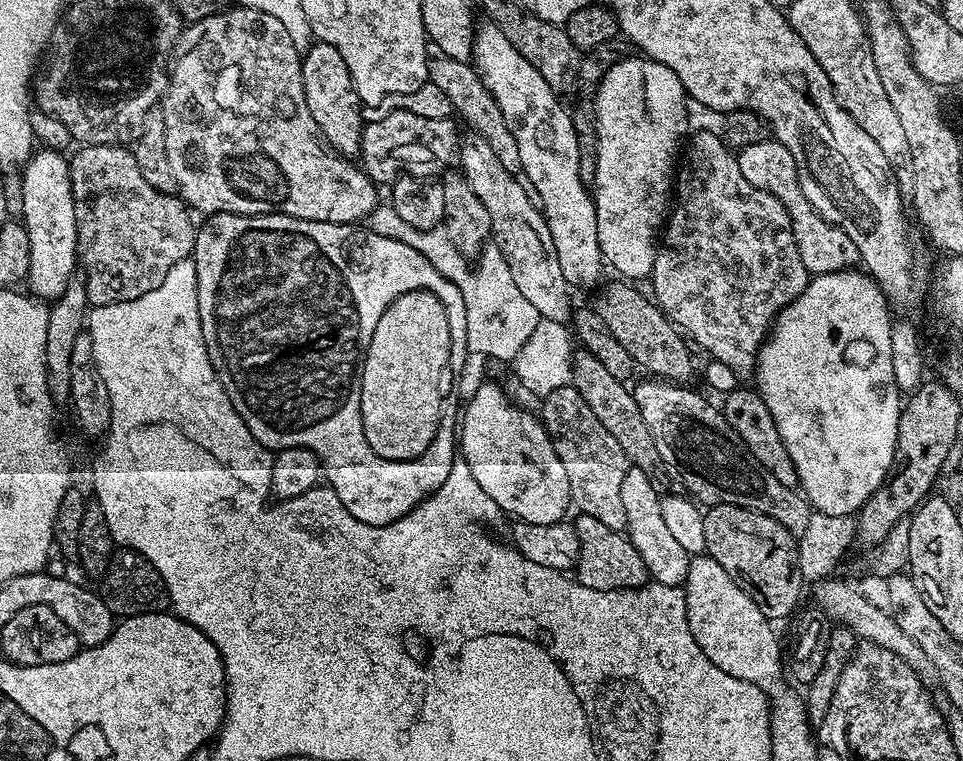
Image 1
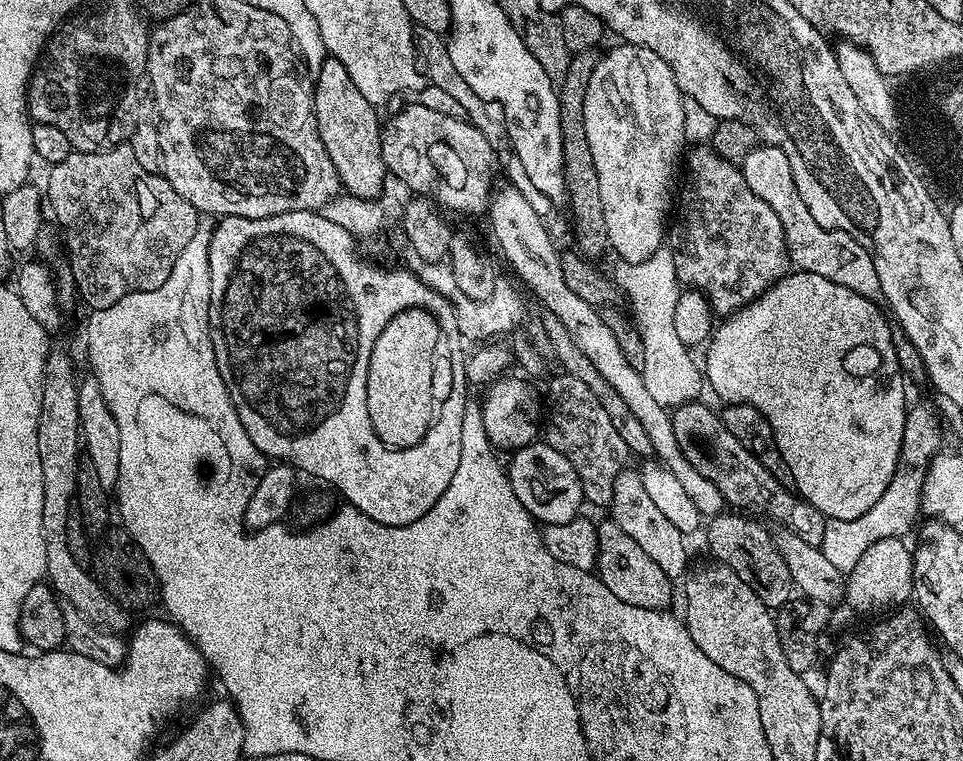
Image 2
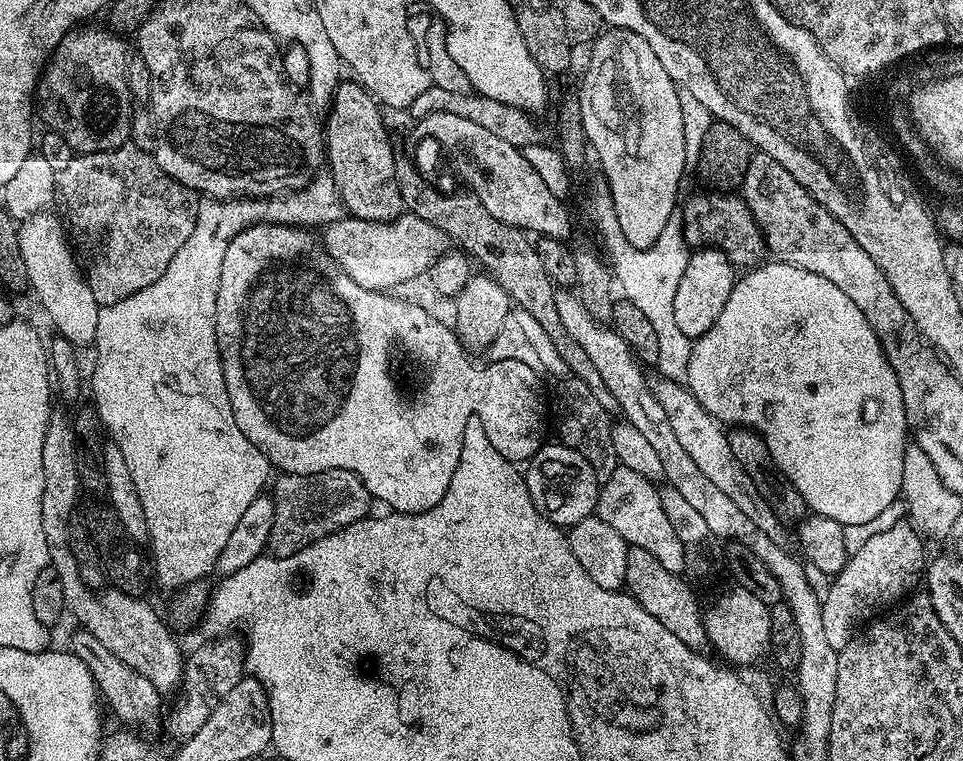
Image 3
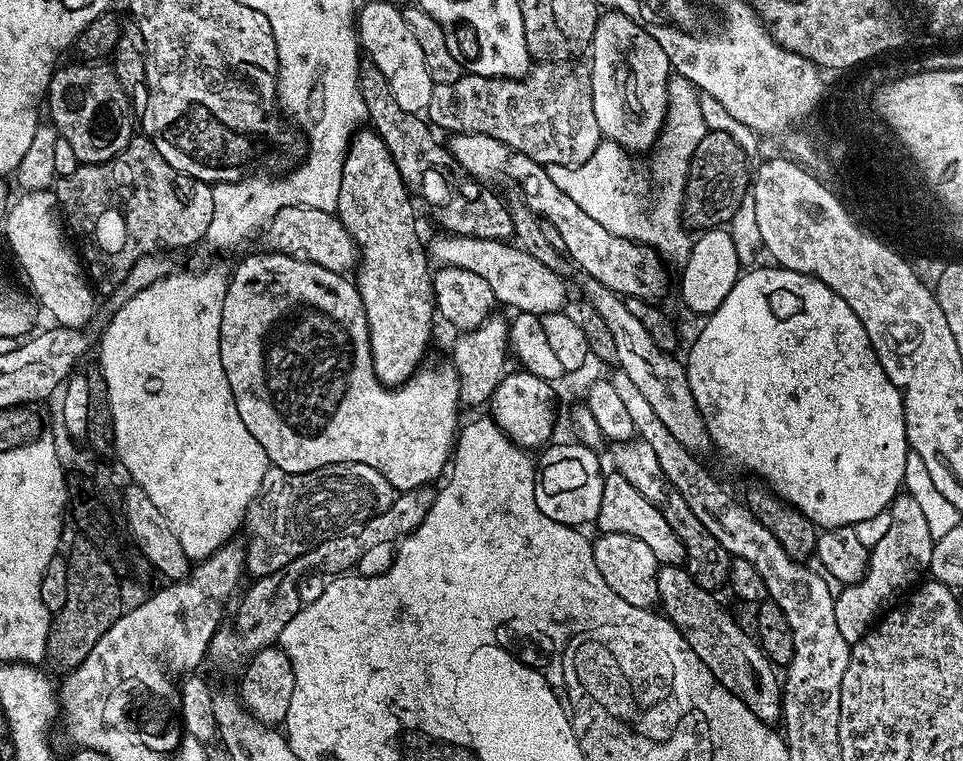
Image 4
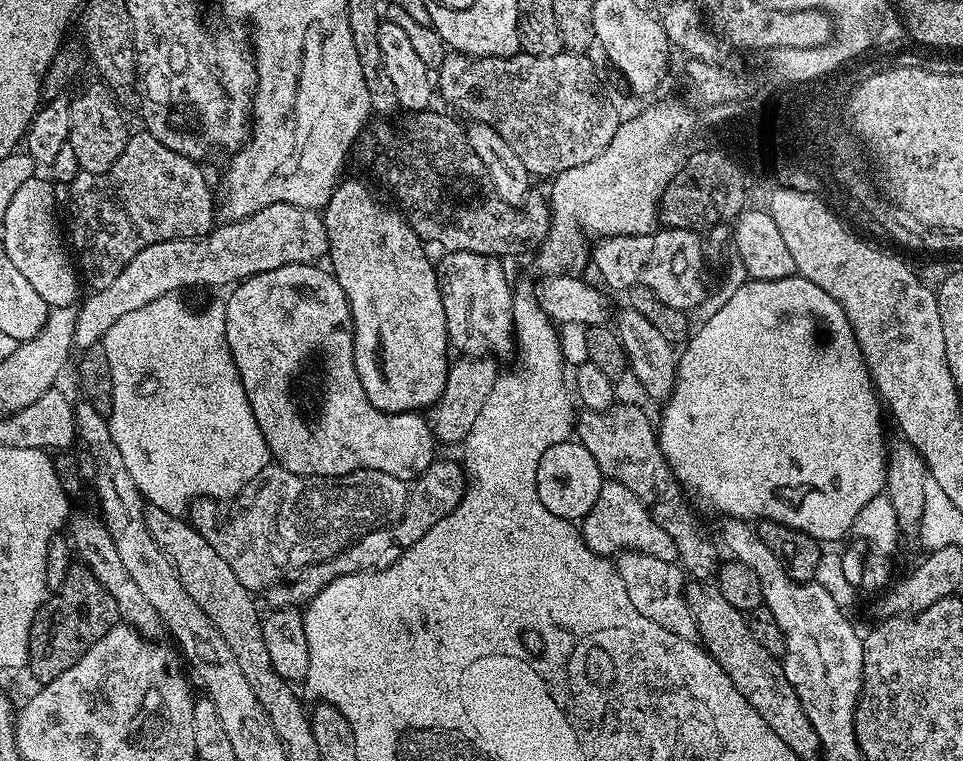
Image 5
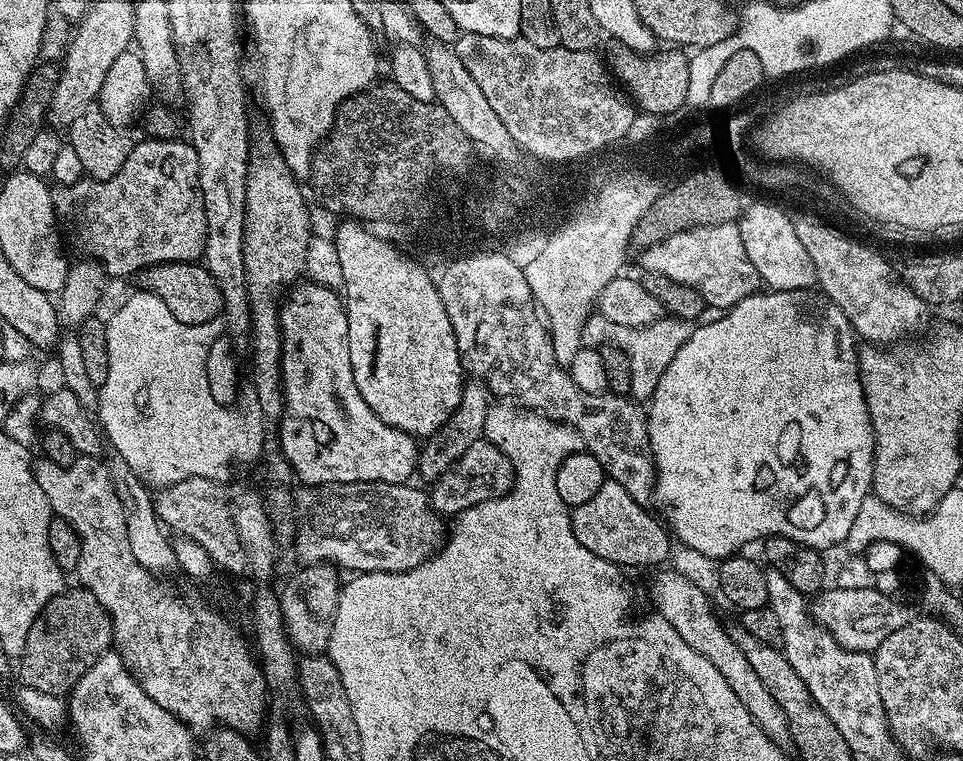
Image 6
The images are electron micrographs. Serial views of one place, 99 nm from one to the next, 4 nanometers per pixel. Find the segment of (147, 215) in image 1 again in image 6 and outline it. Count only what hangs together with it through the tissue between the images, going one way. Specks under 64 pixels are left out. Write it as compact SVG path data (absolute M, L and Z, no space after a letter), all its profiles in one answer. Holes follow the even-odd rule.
M144 138L144 141L133 143L130 154L126 162L122 162L122 170L114 174L114 178L109 180L93 180L83 178L74 185L62 185L52 188L52 205L56 211L56 218L59 227L72 238L72 244L88 258L98 258L98 263L109 277L112 276L132 276L135 277L143 269L151 267L153 264L162 263L186 263L188 261L196 262L204 255L206 246L206 210L200 197L200 171L198 170L198 154L196 147L187 139L153 139Z

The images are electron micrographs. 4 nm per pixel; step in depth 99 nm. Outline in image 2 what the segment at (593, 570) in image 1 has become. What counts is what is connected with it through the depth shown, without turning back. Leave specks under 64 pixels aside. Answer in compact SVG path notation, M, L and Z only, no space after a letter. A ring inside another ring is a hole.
M604 518L596 524L596 566L595 575L618 598L621 602L626 602L626 606L642 606L646 610L661 610L669 607L672 600L673 581L664 573L662 566L630 538L630 534L622 534L622 526L615 524L611 518Z

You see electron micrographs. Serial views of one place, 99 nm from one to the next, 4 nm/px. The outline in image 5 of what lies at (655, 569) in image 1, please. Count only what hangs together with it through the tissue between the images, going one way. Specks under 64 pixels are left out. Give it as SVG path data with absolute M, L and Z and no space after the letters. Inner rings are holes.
M604 480L598 490L598 498L594 498L594 506L584 516L579 525L580 535L586 546L594 550L599 556L615 557L622 552L641 552L654 558L662 558L662 562L671 564L679 561L678 546L674 546L674 538L654 522L648 513L648 507L638 498L638 494L626 490L622 482Z

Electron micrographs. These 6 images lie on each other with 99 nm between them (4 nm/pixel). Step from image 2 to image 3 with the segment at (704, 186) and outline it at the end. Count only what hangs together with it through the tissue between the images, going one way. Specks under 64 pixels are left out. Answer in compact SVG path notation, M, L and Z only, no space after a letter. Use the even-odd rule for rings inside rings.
M696 192L685 204L683 201L684 241L697 249L716 248L729 259L736 270L751 270L757 267L766 256L764 232L760 229L752 211L748 209L743 195L708 192Z

